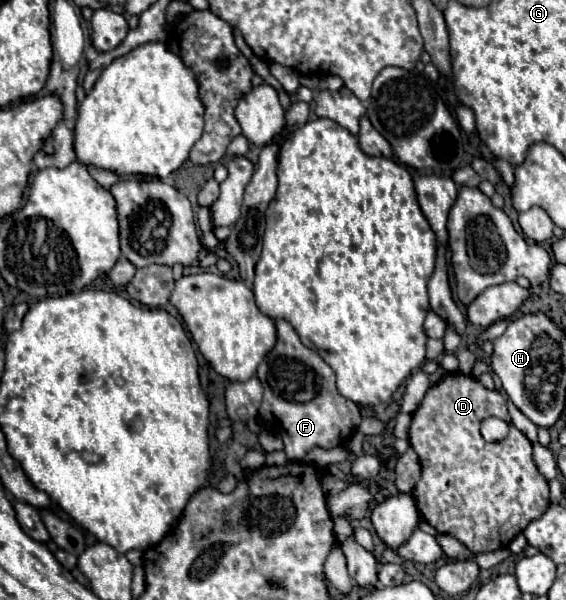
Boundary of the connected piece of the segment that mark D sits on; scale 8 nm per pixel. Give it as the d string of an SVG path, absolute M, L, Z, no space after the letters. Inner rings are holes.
M449 374L441 384L429 388L423 402L413 412L409 442L419 454L423 466L421 480L413 490L417 510L433 528L455 536L477 554L505 548L527 528L529 522L537 520L549 508L549 484L533 462L531 442L511 424L505 398L499 392L487 390L471 376ZM491 416L509 424L509 434L501 442L485 442L479 432L479 422Z

